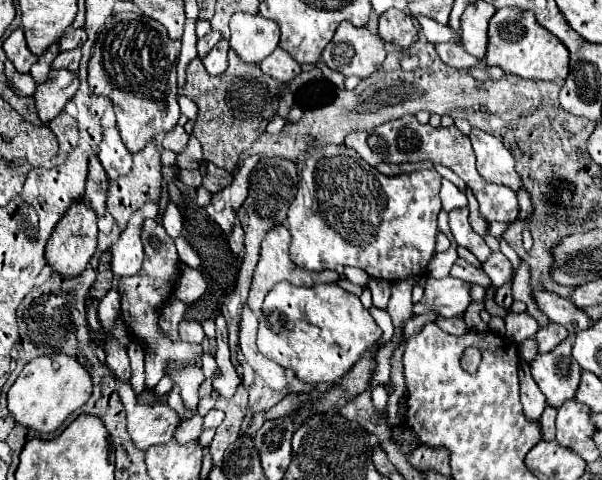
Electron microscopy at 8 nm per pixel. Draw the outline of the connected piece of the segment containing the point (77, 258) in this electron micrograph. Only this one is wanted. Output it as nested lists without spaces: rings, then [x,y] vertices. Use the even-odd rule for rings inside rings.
[[[81,199],[79,203],[71,205],[67,209],[65,217],[55,225],[55,229],[47,241],[47,247],[45,247],[45,259],[47,259],[47,265],[53,269],[53,273],[73,277],[73,275],[81,275],[85,271],[95,249],[97,249],[97,215]]]

